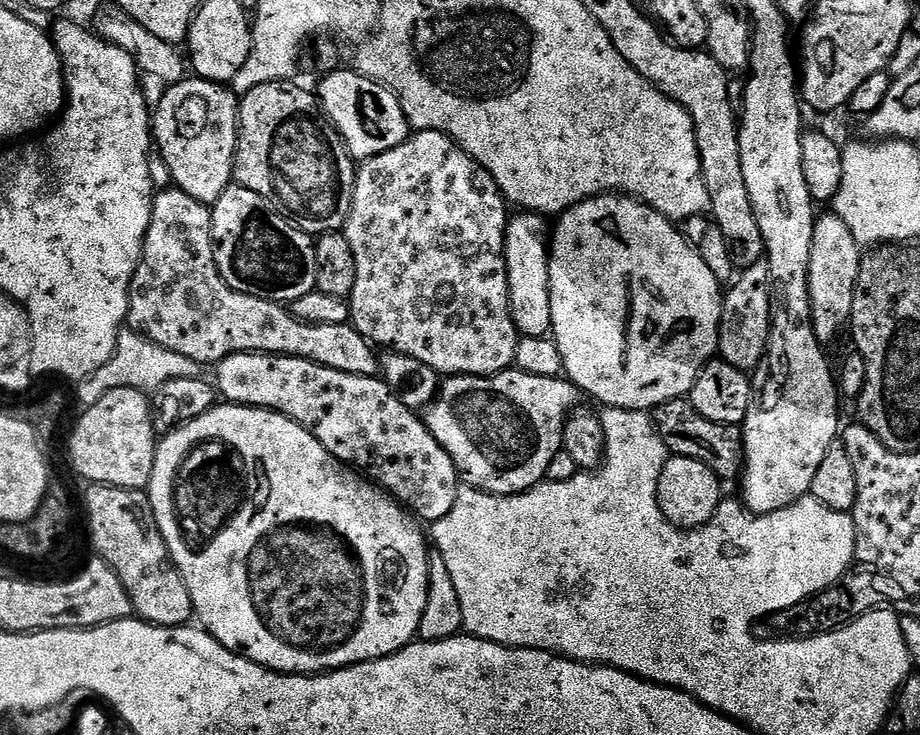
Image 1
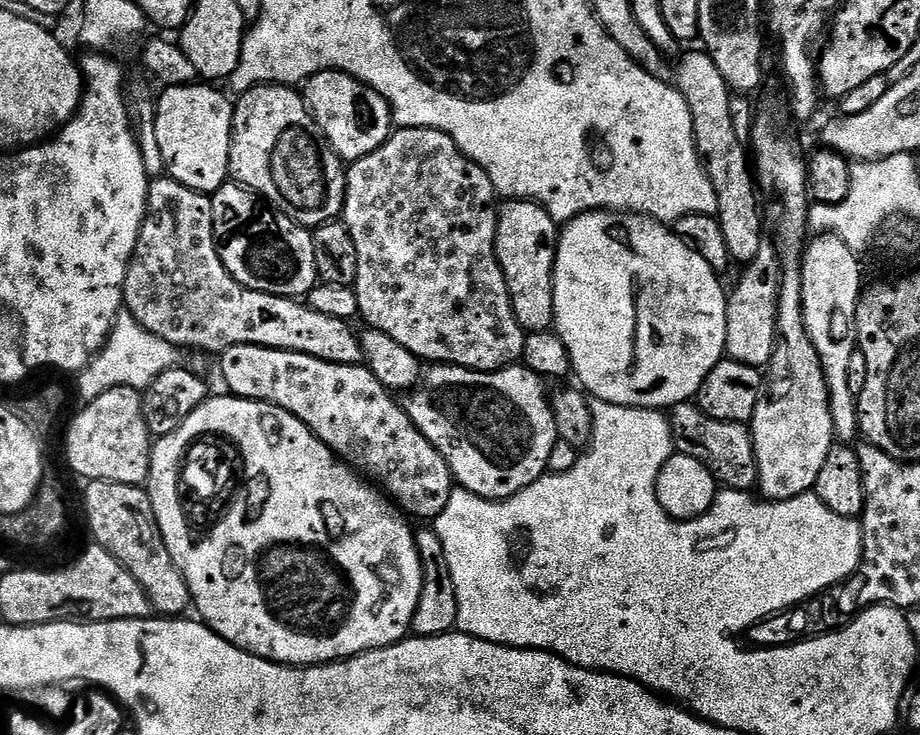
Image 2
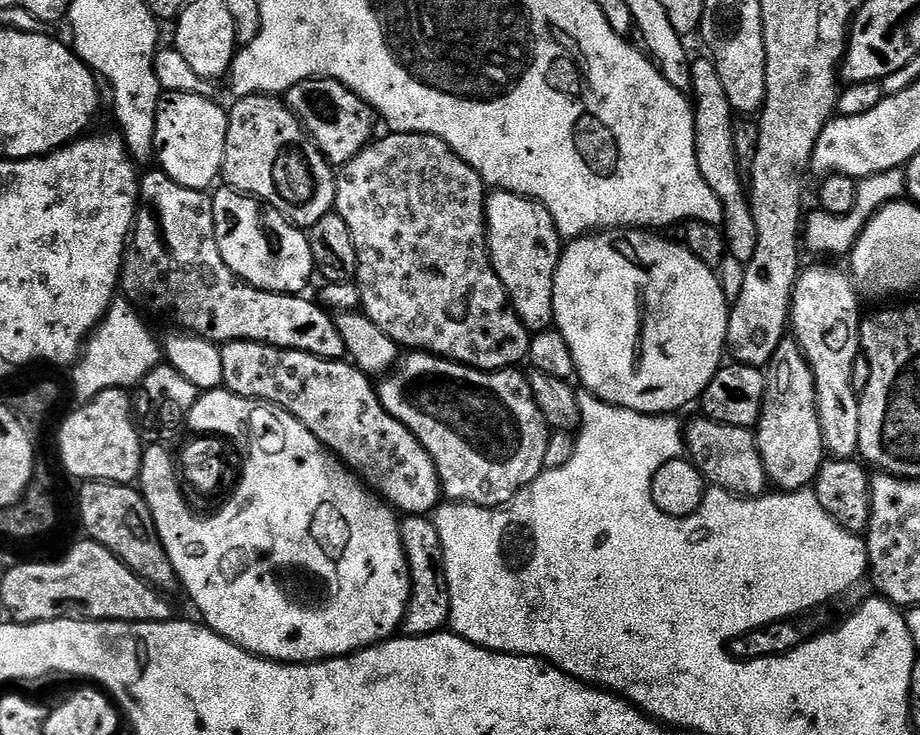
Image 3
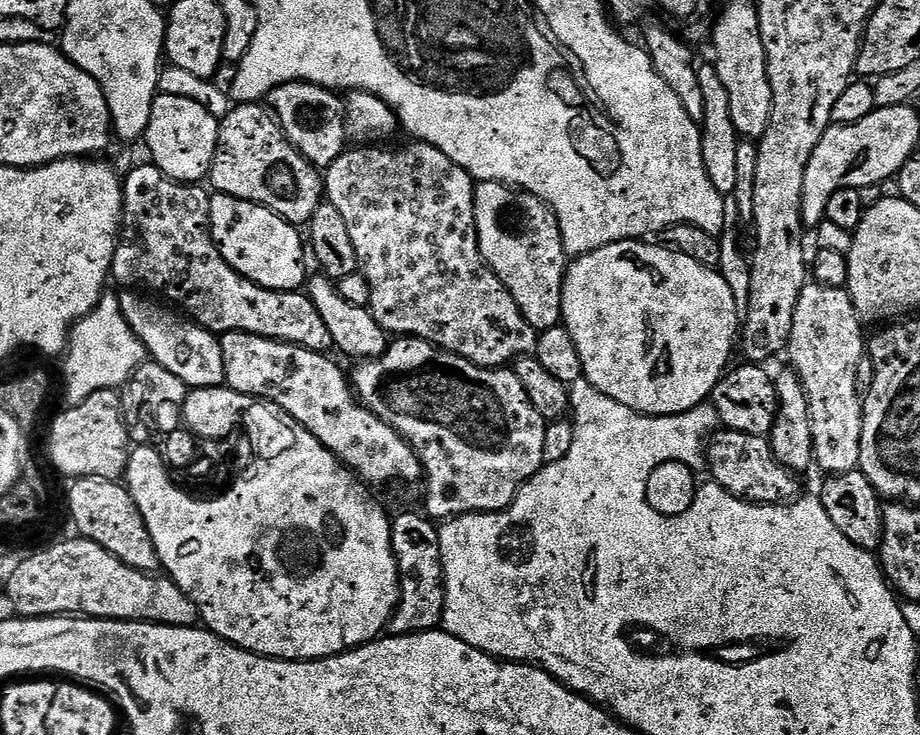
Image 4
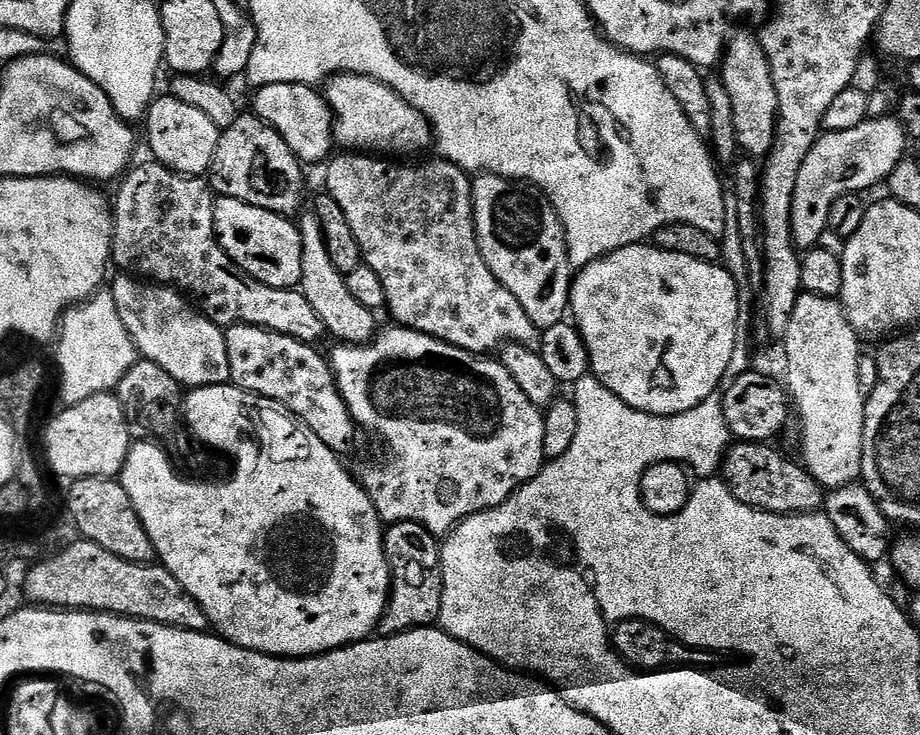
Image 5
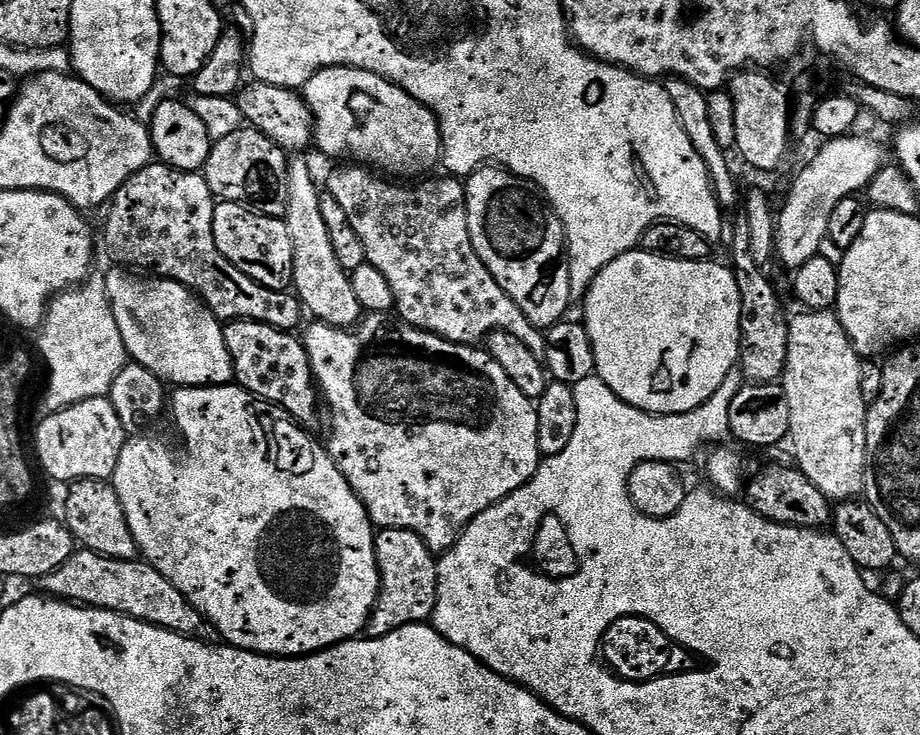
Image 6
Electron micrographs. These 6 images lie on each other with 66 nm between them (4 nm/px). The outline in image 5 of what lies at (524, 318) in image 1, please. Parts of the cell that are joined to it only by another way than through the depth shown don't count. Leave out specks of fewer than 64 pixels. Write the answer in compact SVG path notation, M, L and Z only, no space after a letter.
M480 174L472 180L472 205L478 246L494 278L498 278L498 282L502 282L502 286L506 286L506 290L518 298L522 310L526 310L526 318L530 318L537 328L543 330L561 323L570 308L574 269L568 257L568 243L560 215L551 202L540 189L527 183L508 180L505 176Z

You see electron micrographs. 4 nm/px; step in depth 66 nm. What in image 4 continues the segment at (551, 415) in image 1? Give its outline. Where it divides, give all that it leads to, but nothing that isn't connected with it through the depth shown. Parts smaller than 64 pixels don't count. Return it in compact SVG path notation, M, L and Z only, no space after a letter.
M404 338L393 339L383 356L357 363L355 367L356 373L351 373L350 380L360 403L369 408L375 416L382 418L382 422L386 422L394 430L398 430L398 434L402 434L410 447L416 451L416 457L420 459L420 465L424 468L423 479L428 480L428 493L424 496L425 509L423 508L423 511L433 521L447 522L457 516L464 516L467 512L501 512L512 503L517 490L535 472L544 467L544 447L546 446L548 424L542 418L542 414L538 414L538 410L534 410L534 406L530 406L530 398L526 398L526 390L522 390L522 382L518 382L516 375L507 367L480 368L474 362L456 356L452 352L444 352L441 348L435 348L425 340Z

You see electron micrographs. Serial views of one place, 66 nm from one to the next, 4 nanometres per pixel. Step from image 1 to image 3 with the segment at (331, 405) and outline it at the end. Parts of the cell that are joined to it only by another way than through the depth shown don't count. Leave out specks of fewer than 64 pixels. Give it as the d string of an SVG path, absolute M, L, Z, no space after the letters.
M231 340L229 344L220 348L220 357L222 358L222 374L224 375L223 387L227 391L232 392L236 396L241 396L247 400L263 400L269 406L277 408L285 408L291 416L298 418L298 422L302 422L302 426L306 426L306 430L310 430L310 434L314 434L314 438L318 438L320 443L332 453L333 456L339 458L369 489L375 490L397 513L404 516L428 516L435 513L436 509L442 503L442 493L440 490L440 479L438 478L438 470L434 466L434 458L430 458L430 454L422 446L422 442L418 442L418 438L414 438L414 434L402 422L398 422L398 418L394 418L386 410L386 406L382 406L380 394L377 385L370 379L368 373L361 372L355 364L345 362L344 360L323 360L314 354L306 354L299 352L293 348L272 348L268 344L259 344L258 342L250 342L249 340Z

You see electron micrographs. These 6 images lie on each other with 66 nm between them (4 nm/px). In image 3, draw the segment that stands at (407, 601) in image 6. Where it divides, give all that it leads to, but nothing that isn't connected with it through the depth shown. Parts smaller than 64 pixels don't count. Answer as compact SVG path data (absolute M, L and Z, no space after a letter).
M404 516L400 520L400 537L408 559L408 573L412 579L412 596L404 615L403 635L429 636L445 631L449 627L450 586L446 582L442 538L438 538L436 521L428 516Z

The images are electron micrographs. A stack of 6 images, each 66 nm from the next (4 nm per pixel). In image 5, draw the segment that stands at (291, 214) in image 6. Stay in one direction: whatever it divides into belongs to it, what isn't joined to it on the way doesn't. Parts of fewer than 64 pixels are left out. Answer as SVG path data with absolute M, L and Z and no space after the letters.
M315 214L301 215L298 220L300 237L302 238L302 278L298 288L304 293L306 302L314 306L314 314L322 318L324 331L329 337L333 336L340 344L366 344L377 335L377 313L372 312L362 302L350 294L345 273L330 262L330 250L326 250L326 242L322 234L320 220Z

